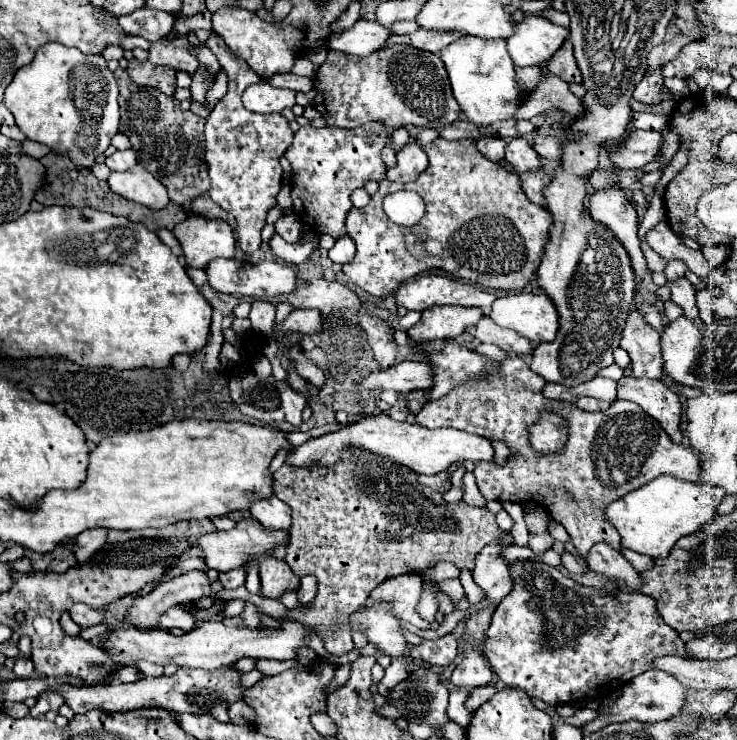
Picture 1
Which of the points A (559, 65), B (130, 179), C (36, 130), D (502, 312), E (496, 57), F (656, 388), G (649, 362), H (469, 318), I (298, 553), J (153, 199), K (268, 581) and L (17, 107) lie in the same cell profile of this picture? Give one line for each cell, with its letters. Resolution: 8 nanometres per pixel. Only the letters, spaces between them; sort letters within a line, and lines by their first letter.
A
B J
C L
D
E
F
G
H
I
K

